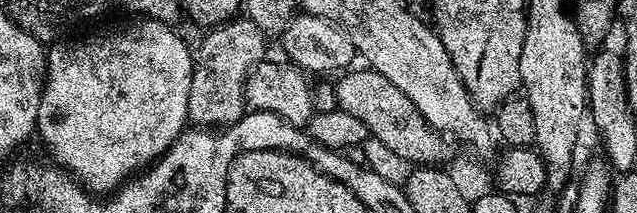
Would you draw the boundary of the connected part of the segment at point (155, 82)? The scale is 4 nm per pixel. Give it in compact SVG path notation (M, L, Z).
M145 17L133 21L134 23L126 27L84 37L77 43L70 43L68 39L59 40L47 50L46 84L42 89L40 107L37 110L37 136L46 143L51 155L56 159L54 161L74 176L85 190L96 195L115 192L127 179L157 162L157 159L179 138L188 123L188 96L191 93L194 72L194 55L191 48L189 51L185 41L174 33L172 31L174 29L167 23Z

